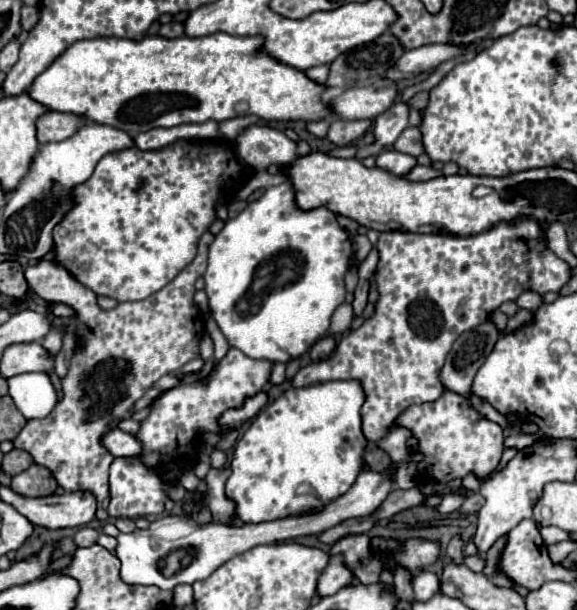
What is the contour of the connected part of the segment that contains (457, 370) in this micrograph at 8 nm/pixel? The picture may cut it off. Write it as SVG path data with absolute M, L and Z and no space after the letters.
M491 319L483 321L481 325L477 325L477 327L475 327L475 329L471 329L471 331L465 331L463 335L459 335L459 337L457 337L457 341L453 343L451 353L447 355L445 365L443 365L441 381L443 381L443 385L445 385L445 389L447 389L447 391L453 391L453 393L459 393L459 395L469 398L474 408L478 411L483 411L483 413L487 415L487 419L489 419L489 421L495 421L495 423L497 423L497 425L501 425L503 429L513 429L513 425L511 425L511 423L509 423L509 421L507 421L507 419L497 412L489 403L479 399L476 395L469 393L469 389L471 389L471 381L473 381L475 373L479 371L479 367L485 363L485 359L487 359L487 357L489 357L489 353L493 351L493 347L495 347L497 339L499 339L499 329L495 327L495 323L493 323Z

